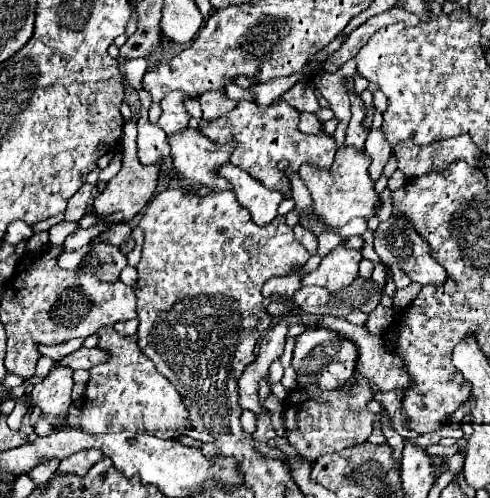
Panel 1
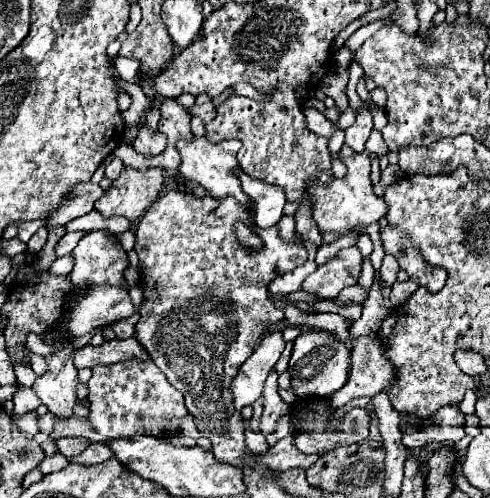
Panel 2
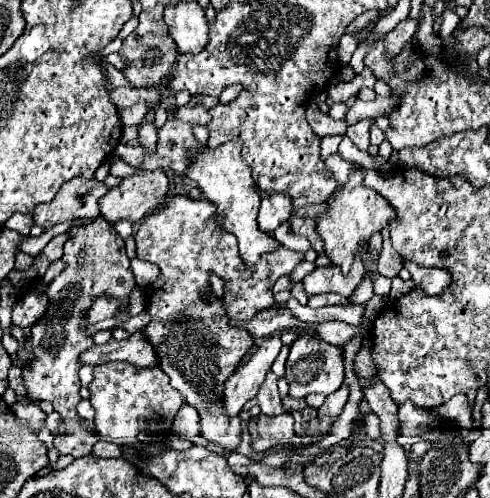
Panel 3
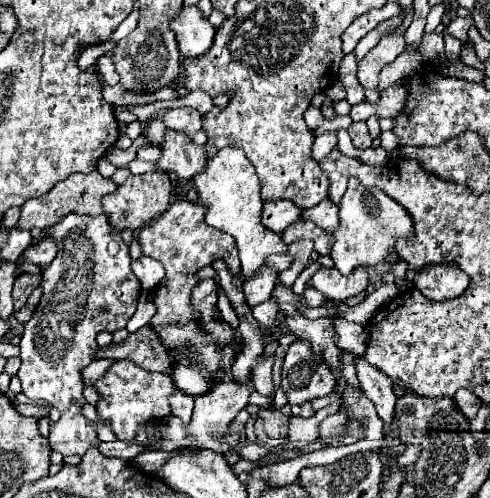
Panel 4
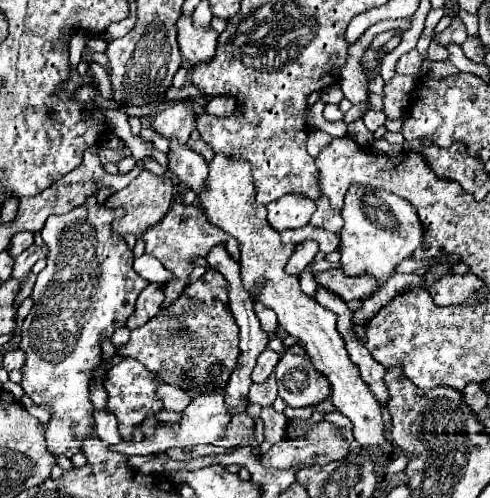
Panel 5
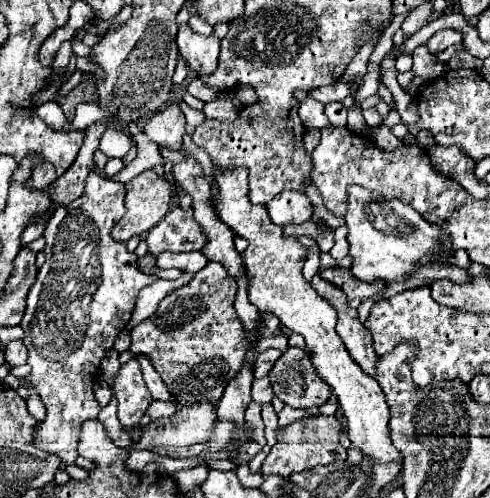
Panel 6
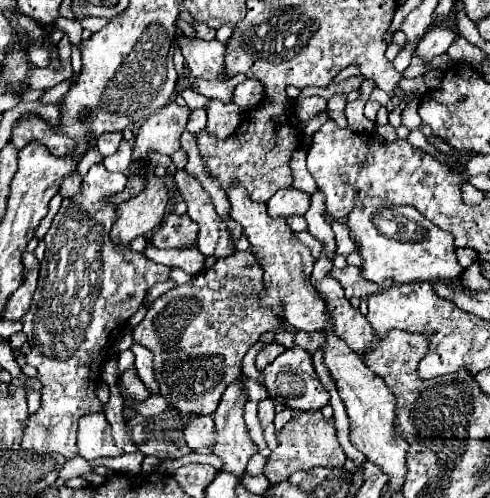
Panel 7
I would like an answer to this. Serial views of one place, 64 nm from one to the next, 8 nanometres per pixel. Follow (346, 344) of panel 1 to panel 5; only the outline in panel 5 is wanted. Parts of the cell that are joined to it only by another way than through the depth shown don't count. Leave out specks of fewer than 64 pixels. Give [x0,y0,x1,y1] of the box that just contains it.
[276,346,330,406]

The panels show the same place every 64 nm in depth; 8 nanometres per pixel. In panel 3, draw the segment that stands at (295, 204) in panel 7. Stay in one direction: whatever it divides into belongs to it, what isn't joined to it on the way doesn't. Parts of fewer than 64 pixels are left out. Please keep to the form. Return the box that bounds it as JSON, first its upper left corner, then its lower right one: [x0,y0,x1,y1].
[258,190,292,232]

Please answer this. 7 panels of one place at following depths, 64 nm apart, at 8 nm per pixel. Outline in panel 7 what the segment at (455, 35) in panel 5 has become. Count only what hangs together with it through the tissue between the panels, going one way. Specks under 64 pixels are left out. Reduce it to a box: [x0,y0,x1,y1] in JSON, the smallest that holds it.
[416,26,458,60]

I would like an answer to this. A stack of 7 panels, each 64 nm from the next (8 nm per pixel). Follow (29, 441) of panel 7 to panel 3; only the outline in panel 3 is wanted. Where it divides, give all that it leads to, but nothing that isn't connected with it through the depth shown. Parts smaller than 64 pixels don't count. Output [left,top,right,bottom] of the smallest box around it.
[22,218,136,458]

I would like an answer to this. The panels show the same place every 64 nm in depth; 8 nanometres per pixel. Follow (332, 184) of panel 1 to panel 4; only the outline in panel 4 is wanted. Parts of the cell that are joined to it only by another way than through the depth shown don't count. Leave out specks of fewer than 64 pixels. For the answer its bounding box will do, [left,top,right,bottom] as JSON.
[330,180,412,276]

